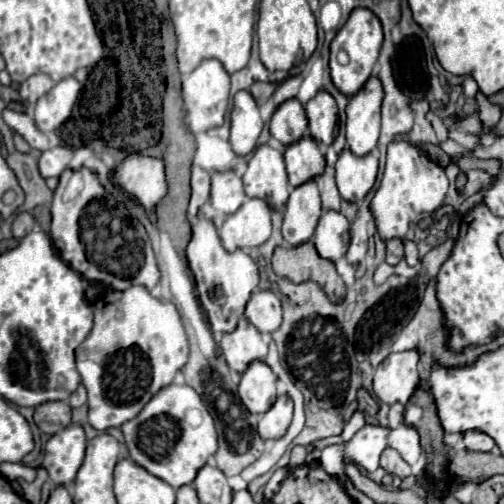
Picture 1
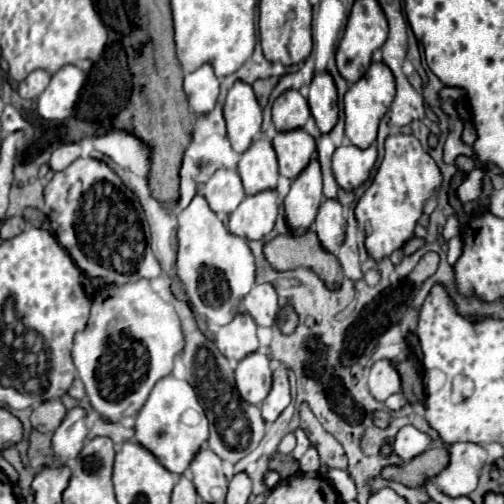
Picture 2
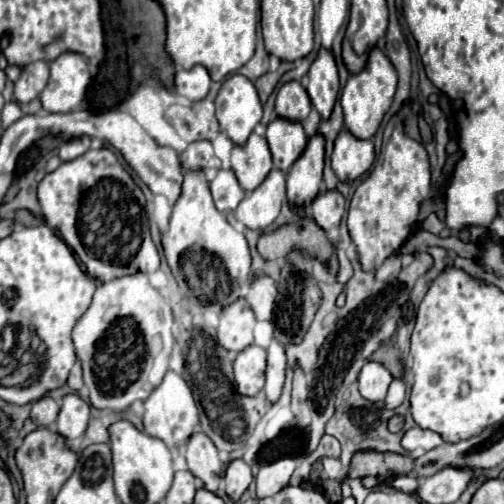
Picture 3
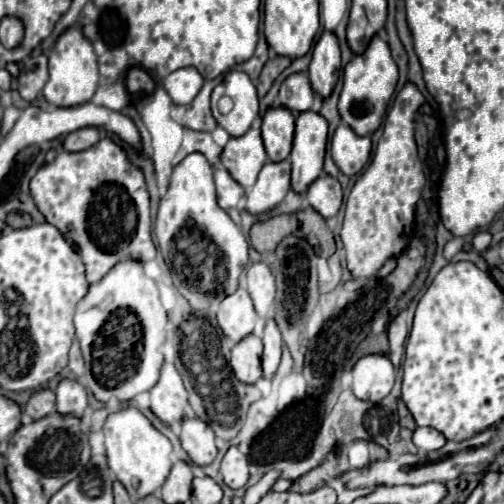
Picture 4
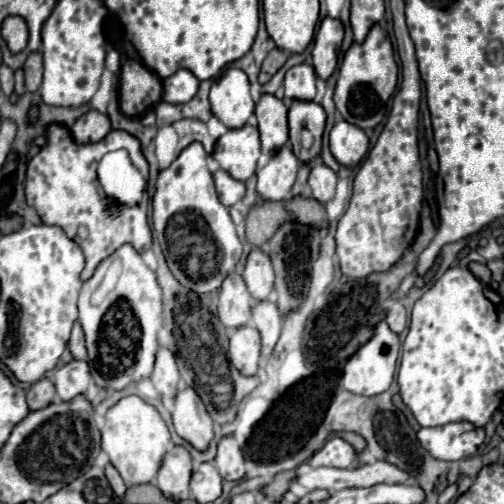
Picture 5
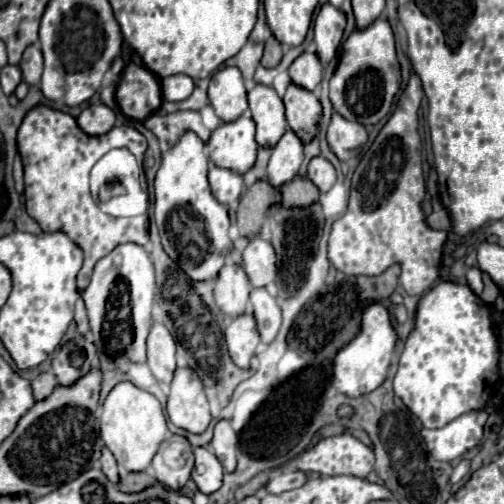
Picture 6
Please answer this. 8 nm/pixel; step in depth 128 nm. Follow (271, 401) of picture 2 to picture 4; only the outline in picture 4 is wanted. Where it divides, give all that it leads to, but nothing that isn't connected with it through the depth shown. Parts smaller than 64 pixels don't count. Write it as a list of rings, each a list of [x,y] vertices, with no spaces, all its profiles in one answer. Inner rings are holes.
[[[268,320],[264,326],[264,354],[262,354],[262,370],[266,378],[272,378],[282,356],[282,336],[274,320]]]

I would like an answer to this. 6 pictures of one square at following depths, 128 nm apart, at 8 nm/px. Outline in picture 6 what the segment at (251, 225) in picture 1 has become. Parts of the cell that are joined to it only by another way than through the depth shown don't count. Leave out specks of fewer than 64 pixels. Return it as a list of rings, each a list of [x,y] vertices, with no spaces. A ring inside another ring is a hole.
[[[288,128],[272,150],[266,180],[274,188],[280,188],[280,184],[284,184],[284,182],[292,180],[292,176],[296,176],[302,160],[304,160],[304,142],[300,140],[300,136],[294,130]]]

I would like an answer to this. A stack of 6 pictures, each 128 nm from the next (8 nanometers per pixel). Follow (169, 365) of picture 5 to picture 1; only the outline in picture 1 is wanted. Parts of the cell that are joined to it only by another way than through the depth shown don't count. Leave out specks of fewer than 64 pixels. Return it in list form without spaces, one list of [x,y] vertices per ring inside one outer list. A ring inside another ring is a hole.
[[[168,384],[144,406],[144,410],[122,426],[128,454],[136,464],[148,468],[174,488],[192,484],[196,472],[216,452],[218,436],[214,420],[208,414],[200,396],[186,384]]]

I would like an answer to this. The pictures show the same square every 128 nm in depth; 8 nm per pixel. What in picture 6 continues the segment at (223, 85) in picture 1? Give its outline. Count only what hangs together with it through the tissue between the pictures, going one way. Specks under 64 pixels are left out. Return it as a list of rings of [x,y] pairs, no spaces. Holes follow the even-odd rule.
[[[166,76],[162,78],[162,96],[164,100],[178,102],[186,100],[194,90],[194,80],[190,76]]]

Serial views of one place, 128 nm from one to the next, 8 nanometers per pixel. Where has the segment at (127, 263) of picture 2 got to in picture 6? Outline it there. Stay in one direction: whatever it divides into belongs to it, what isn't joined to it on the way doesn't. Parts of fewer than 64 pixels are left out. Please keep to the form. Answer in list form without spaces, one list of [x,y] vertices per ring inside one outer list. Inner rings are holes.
[[[38,104],[26,112],[18,136],[18,152],[24,164],[24,198],[30,218],[38,222],[42,232],[64,232],[74,244],[84,252],[84,266],[78,274],[78,288],[88,286],[94,264],[104,258],[116,244],[136,242],[146,244],[148,214],[132,218],[114,218],[100,210],[90,194],[90,170],[108,150],[128,148],[138,162],[142,162],[146,152],[146,138],[132,126],[114,126],[104,136],[86,134],[70,114],[54,110],[50,106]]]

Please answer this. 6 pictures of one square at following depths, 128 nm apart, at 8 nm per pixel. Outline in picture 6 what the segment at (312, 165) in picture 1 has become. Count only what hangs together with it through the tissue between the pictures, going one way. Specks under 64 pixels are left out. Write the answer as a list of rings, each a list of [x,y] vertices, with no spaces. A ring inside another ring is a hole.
[[[256,84],[248,90],[248,106],[256,122],[256,142],[264,148],[276,146],[280,136],[286,132],[282,98],[274,92],[274,88]]]

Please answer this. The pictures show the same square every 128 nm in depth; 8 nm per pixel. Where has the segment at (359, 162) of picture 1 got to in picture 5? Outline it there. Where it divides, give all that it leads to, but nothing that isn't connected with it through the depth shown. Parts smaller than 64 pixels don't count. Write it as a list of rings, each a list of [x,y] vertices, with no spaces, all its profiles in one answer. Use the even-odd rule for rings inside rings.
[[[340,120],[330,130],[330,152],[342,166],[356,166],[368,152],[368,136],[362,128]]]

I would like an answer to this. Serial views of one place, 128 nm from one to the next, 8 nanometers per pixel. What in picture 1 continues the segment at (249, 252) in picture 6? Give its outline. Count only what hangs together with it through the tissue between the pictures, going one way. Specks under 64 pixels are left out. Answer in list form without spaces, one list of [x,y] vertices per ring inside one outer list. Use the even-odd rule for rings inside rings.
[[[254,290],[246,304],[246,318],[260,332],[274,332],[282,320],[278,296],[272,290]]]

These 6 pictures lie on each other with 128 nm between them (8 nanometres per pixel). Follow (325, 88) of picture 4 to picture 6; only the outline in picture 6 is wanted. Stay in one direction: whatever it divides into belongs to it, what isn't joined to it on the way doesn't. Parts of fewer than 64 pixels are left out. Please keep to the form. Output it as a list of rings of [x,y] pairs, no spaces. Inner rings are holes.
[[[324,4],[314,20],[314,40],[316,40],[316,54],[328,62],[336,56],[336,50],[340,46],[342,34],[346,28],[346,16],[340,8],[332,4]]]

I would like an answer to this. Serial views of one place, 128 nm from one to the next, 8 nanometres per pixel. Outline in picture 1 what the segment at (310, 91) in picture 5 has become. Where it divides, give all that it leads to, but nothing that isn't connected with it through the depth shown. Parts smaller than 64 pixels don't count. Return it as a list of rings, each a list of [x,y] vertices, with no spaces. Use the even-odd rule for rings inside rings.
[[[296,98],[282,102],[270,120],[270,134],[284,146],[300,140],[306,130],[308,130],[308,118],[304,106]]]

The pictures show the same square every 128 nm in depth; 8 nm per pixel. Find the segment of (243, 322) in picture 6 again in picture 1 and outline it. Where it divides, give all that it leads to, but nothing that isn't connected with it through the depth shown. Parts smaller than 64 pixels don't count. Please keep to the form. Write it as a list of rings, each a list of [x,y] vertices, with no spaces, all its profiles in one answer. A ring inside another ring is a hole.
[[[252,360],[242,372],[238,394],[250,412],[264,414],[276,400],[276,376],[262,360]]]

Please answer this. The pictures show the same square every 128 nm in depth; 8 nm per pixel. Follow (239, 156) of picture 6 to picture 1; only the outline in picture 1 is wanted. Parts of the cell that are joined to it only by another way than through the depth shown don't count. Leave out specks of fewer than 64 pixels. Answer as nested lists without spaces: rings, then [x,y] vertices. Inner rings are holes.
[[[262,144],[254,150],[244,172],[244,190],[250,198],[268,200],[270,208],[282,210],[288,200],[288,174],[282,152]]]

